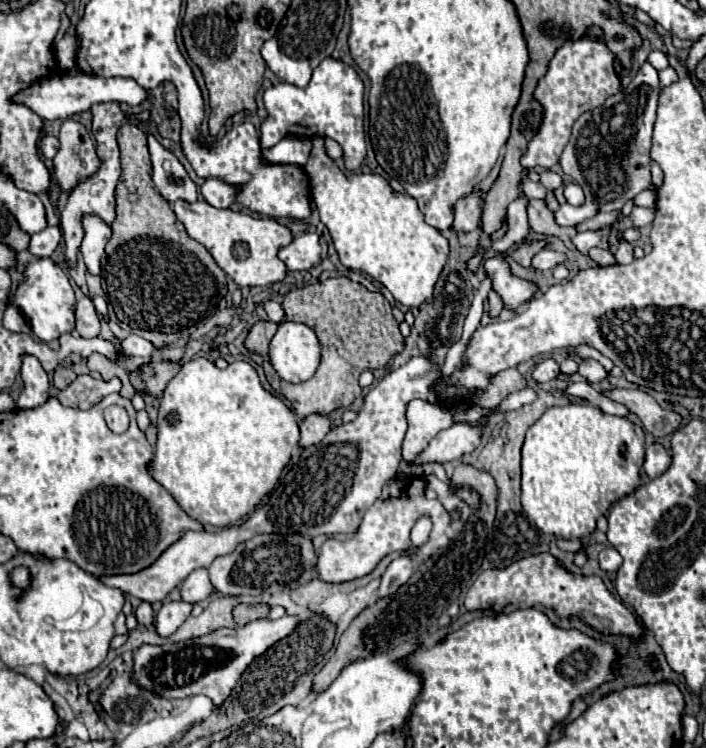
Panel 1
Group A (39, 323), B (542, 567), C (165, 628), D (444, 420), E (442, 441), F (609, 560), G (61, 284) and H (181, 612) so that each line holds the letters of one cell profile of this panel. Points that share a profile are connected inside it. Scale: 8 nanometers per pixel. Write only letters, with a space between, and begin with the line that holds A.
A G
B
C H
D
E
F

